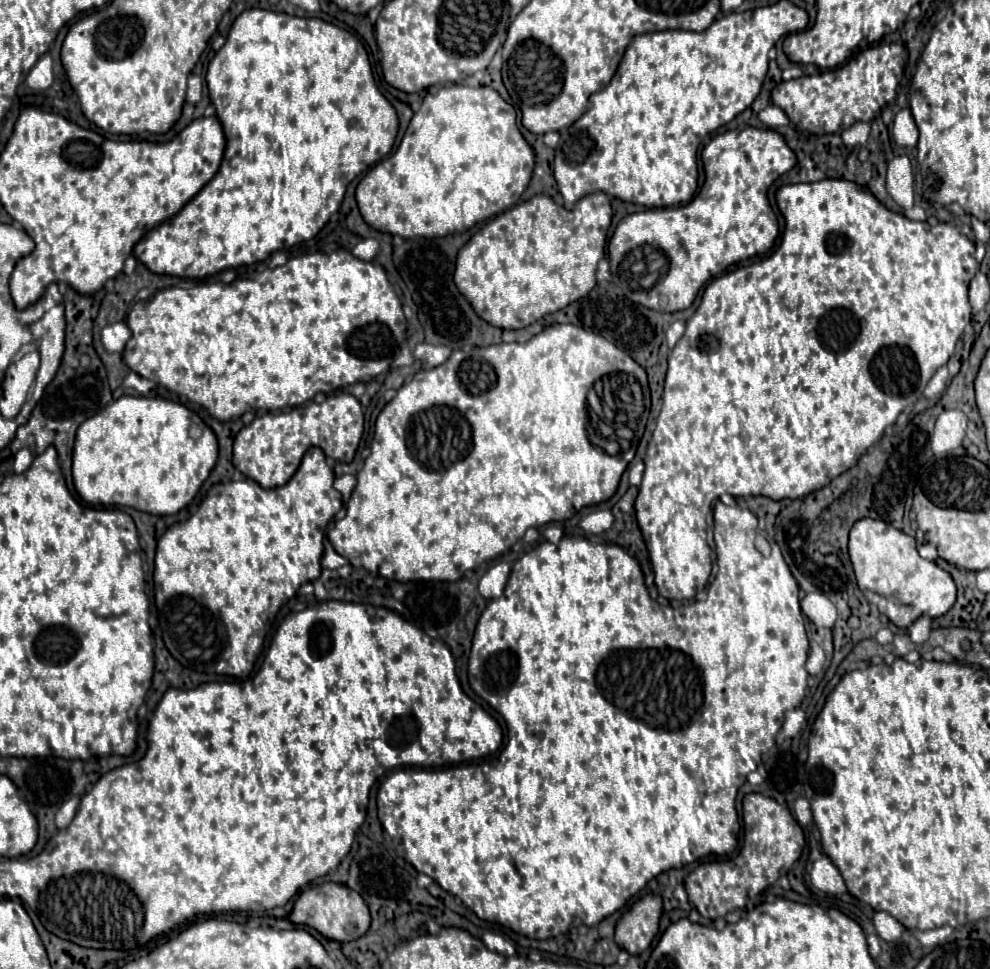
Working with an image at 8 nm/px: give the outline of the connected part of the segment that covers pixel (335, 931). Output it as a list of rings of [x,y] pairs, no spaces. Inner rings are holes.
[[[326,882],[320,886],[310,886],[298,896],[298,900],[290,912],[290,920],[294,924],[304,924],[304,926],[316,928],[322,936],[326,936],[330,940],[350,942],[350,940],[360,938],[370,928],[370,910],[358,892],[350,890],[344,884]]]

